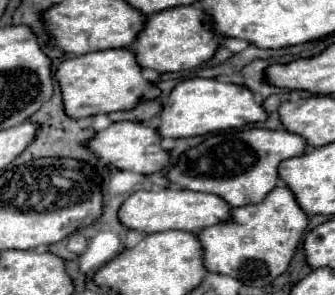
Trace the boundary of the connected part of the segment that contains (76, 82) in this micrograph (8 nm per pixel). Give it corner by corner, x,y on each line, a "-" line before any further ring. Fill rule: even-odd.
127,48
101,50
101,52
89,52
83,56
65,58
59,64
55,78
63,94
65,114
69,118
85,118
115,110
131,110
141,98
159,96
159,90
143,80
141,68
137,66
133,52

